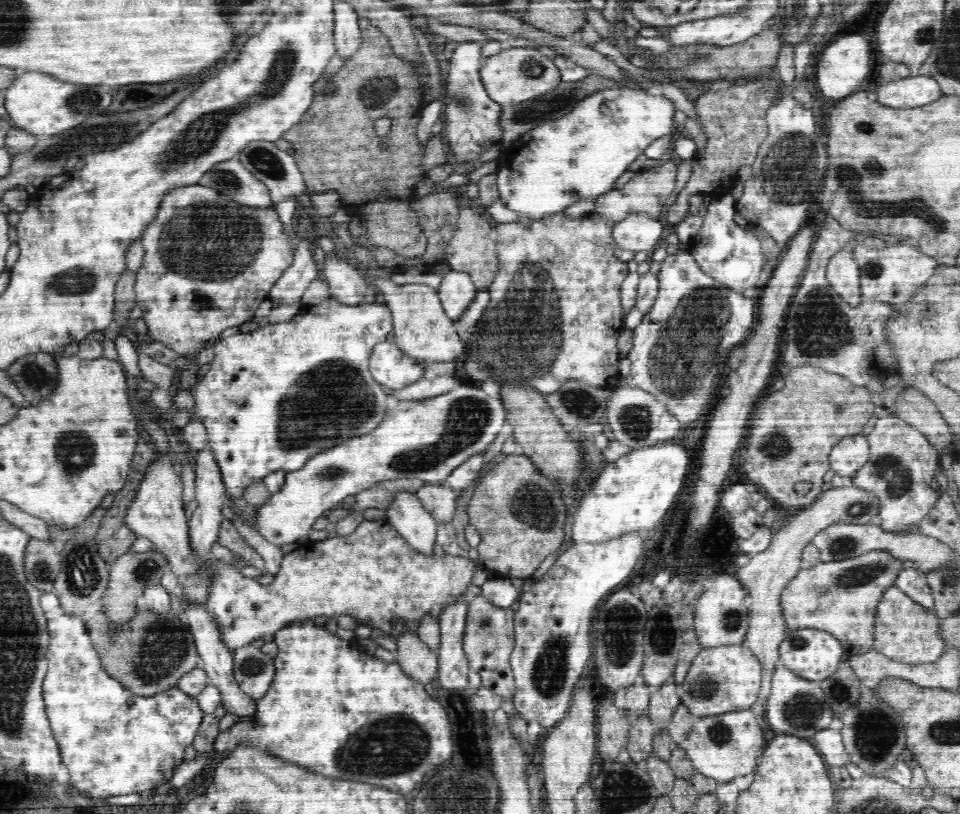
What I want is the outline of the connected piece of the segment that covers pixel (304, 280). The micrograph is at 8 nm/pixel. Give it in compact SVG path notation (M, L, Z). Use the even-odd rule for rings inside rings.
M302 238L291 266L284 270L281 278L275 282L269 293L271 301L280 301L280 305L301 303L312 281L319 279L317 263L314 261L312 244Z

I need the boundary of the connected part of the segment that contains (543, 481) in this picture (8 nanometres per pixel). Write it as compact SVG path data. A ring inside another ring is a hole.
M524 454L518 455L505 455L502 462L494 465L486 474L483 479L480 480L479 484L476 486L470 501L466 506L466 514L469 516L469 524L475 526L476 530L481 536L480 545L477 547L479 552L478 566L482 567L484 570L495 571L500 574L500 578L521 578L529 580L530 576L540 568L540 564L546 556L554 554L557 552L558 548L564 541L564 523L566 522L566 505L562 502L562 495L556 486L552 486L552 482L548 482L548 478L540 478L540 472L537 472L536 468L533 468L532 462L529 458L524 456Z

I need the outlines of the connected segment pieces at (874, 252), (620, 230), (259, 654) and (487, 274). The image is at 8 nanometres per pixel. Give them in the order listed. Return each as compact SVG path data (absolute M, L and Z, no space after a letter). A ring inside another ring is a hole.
M858 242L851 252L860 268L862 300L875 299L896 309L912 301L939 266L934 258L920 252L916 246L902 242L875 249Z
M644 212L632 213L614 224L612 237L621 249L651 253L660 245L662 232L664 226L658 219Z
M250 644L234 650L233 663L233 673L240 689L254 700L264 698L275 678L273 658Z
M460 210L456 232L447 246L447 263L450 270L466 272L470 275L478 291L489 289L499 270L497 246L494 246L490 232L492 232L492 226L486 222L484 216L480 216L474 210Z

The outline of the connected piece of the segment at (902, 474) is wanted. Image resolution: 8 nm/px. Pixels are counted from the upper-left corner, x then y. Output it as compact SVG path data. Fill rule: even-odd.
M896 414L877 418L874 429L865 438L869 444L869 459L846 482L863 487L863 490L871 491L871 494L875 494L875 497L879 498L877 516L879 526L890 531L908 531L916 522L920 522L928 514L929 510L932 510L941 495L940 485L934 479L934 474L938 472L938 468L941 466L939 451L935 449L935 446L931 445L922 431Z

